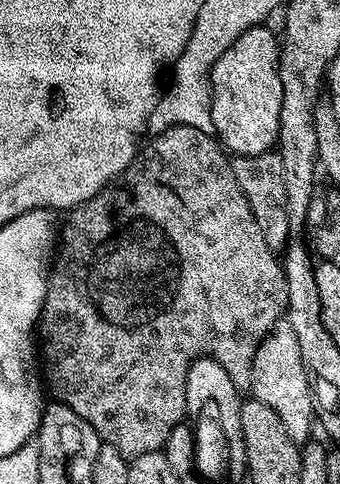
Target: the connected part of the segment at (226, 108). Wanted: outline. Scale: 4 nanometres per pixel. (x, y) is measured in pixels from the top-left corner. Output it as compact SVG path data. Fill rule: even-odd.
M263 24L242 32L212 65L213 131L220 145L232 156L267 154L280 137L281 43L267 28Z

